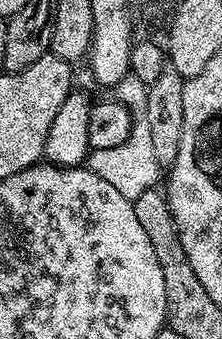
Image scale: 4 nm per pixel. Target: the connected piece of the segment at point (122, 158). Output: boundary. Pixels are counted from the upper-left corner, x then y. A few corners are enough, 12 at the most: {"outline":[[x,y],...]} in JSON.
{"outline":[[131,73],[115,88],[133,112],[115,149],[90,150],[87,166],[123,197],[158,186],[155,144],[145,120],[147,84]]}

